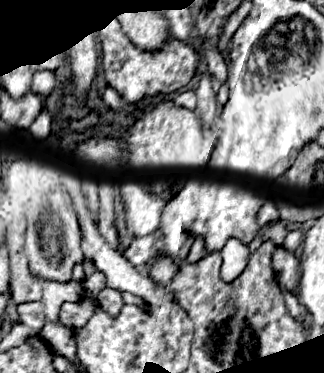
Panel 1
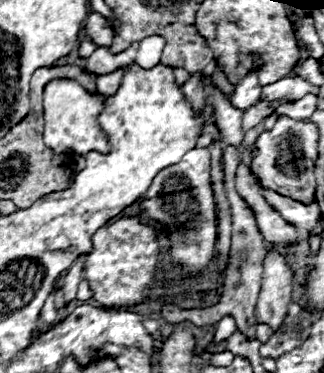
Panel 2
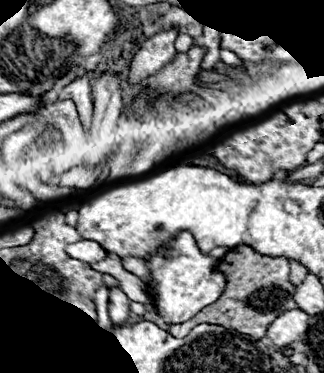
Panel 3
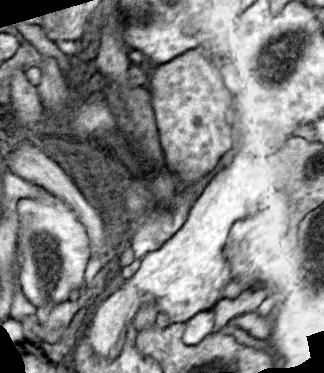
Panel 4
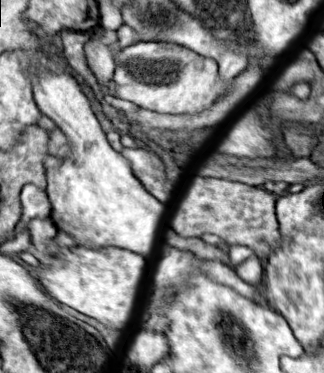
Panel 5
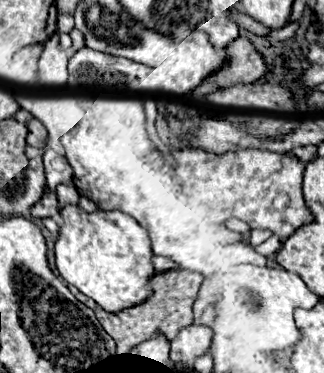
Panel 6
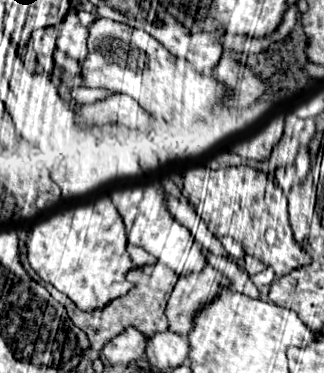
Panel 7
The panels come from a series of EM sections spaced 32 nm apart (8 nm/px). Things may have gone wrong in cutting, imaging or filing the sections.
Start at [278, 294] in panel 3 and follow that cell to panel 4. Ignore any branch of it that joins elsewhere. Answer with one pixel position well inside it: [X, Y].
[304, 166]

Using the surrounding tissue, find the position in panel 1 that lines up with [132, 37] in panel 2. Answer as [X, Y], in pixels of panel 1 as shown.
[252, 268]

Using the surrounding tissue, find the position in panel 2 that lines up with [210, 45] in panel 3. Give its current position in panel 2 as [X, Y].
[246, 353]

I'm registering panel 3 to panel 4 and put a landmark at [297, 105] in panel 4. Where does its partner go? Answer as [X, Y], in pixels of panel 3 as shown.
[319, 247]

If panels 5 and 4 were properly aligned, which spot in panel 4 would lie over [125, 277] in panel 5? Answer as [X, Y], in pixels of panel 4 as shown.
[253, 230]

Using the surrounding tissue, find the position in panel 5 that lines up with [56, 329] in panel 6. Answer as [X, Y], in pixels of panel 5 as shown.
[60, 345]

